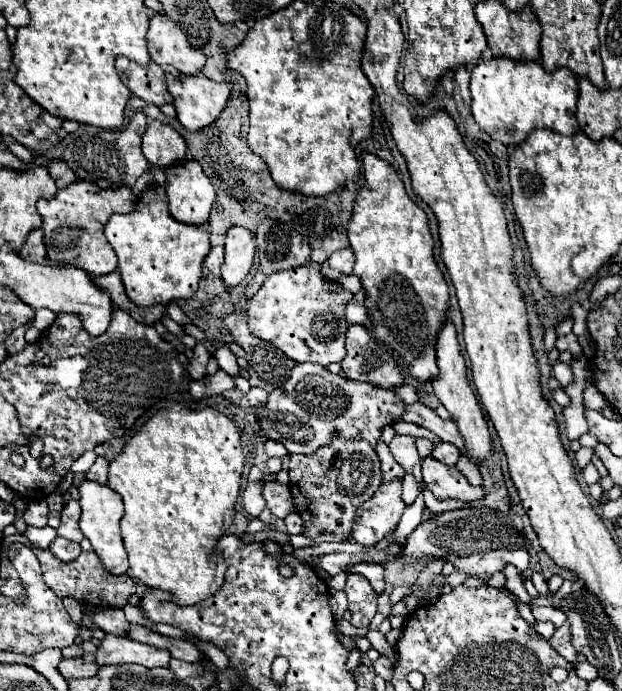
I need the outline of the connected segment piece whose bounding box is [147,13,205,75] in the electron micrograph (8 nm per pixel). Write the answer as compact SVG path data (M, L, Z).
M163 13L151 15L147 47L155 63L173 65L181 75L197 75L205 65L205 55L195 51L183 31Z

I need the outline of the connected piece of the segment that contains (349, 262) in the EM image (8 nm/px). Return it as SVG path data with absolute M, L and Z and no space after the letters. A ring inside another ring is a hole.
M339 249L329 257L329 265L337 271L341 271L343 275L351 275L353 273L353 265L355 265L355 255L353 251L347 249Z

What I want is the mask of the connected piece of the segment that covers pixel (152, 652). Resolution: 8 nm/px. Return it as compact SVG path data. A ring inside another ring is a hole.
M105 635L105 639L101 641L95 653L95 663L99 667L107 663L115 663L115 665L139 663L145 667L167 667L169 659L171 655L165 649L149 647L117 635Z

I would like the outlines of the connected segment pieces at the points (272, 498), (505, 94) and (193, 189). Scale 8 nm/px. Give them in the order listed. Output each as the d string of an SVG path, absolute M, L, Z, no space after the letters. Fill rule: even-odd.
M277 481L263 483L263 497L275 517L287 517L289 513L295 513L295 503L291 499L289 489L279 485Z
M505 57L485 61L481 59L471 69L471 97L473 117L477 125L493 139L507 147L521 145L535 129L551 129L555 133L573 137L579 133L575 117L577 107L577 77L567 69L547 73L539 61L507 61Z
M181 161L165 169L165 191L169 195L169 213L189 225L201 225L209 219L215 201L215 189L197 161Z

